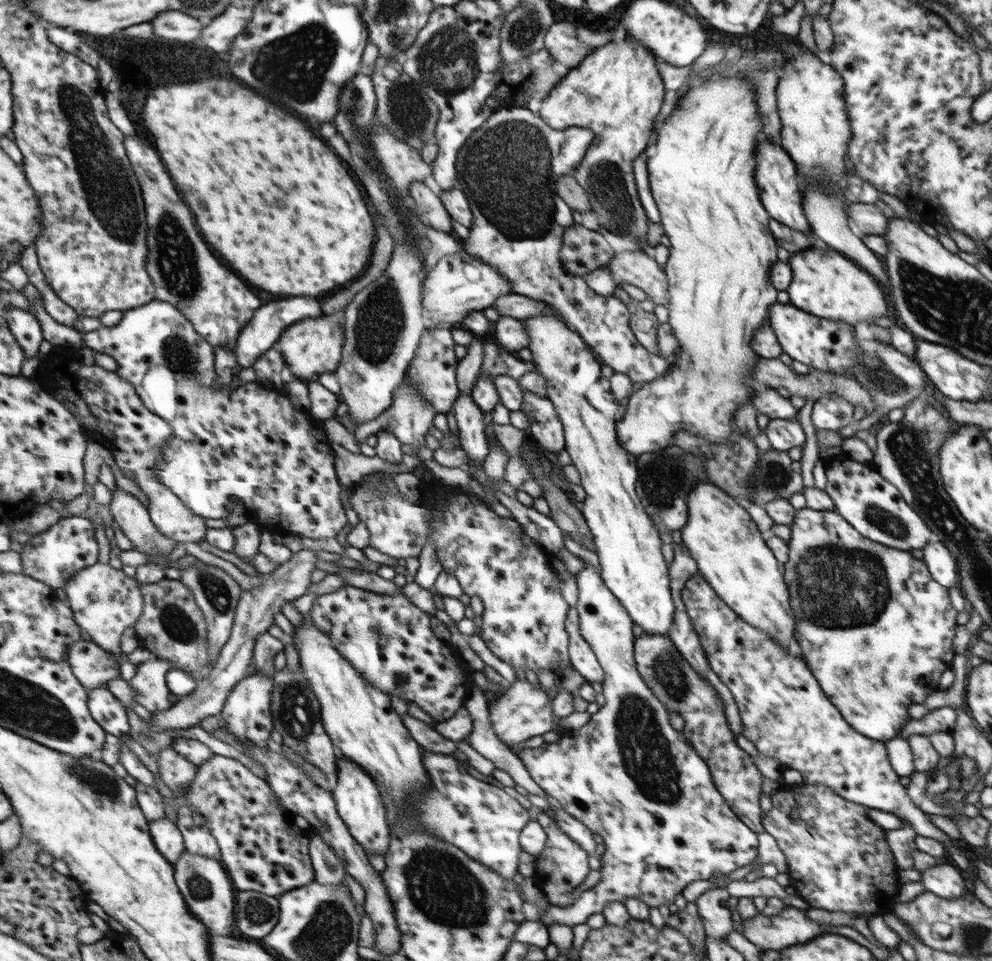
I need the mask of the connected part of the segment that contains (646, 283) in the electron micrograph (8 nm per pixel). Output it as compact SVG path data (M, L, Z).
M624 251L616 253L606 264L611 270L614 282L632 284L641 288L651 300L667 306L669 290L667 276L656 261L644 251Z

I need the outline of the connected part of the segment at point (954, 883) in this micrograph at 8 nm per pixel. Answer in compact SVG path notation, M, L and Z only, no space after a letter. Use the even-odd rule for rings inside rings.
M937 864L921 872L922 885L926 891L940 895L940 898L955 899L966 894L966 882L962 874L950 864Z

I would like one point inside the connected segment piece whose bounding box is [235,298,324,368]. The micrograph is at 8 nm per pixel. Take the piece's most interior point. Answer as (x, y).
(263, 333)

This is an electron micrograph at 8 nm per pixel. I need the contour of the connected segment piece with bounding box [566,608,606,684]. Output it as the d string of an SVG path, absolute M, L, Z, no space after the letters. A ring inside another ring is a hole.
M572 608L567 614L566 627L571 634L571 661L575 668L586 680L586 682L600 682L606 678L606 672L600 666L599 659L591 645L583 637L579 630L579 615L576 608Z

